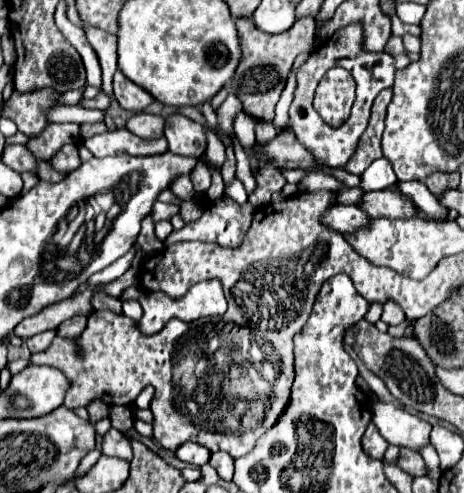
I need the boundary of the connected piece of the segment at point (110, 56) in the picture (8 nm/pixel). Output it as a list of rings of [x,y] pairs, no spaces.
[[[85,28],[87,32],[87,40],[91,42],[91,46],[95,48],[95,54],[99,56],[99,62],[101,62],[101,68],[103,68],[103,90],[113,96],[111,92],[111,78],[117,70],[117,40],[115,40],[115,34],[107,34],[103,30],[97,30],[97,28]]]

